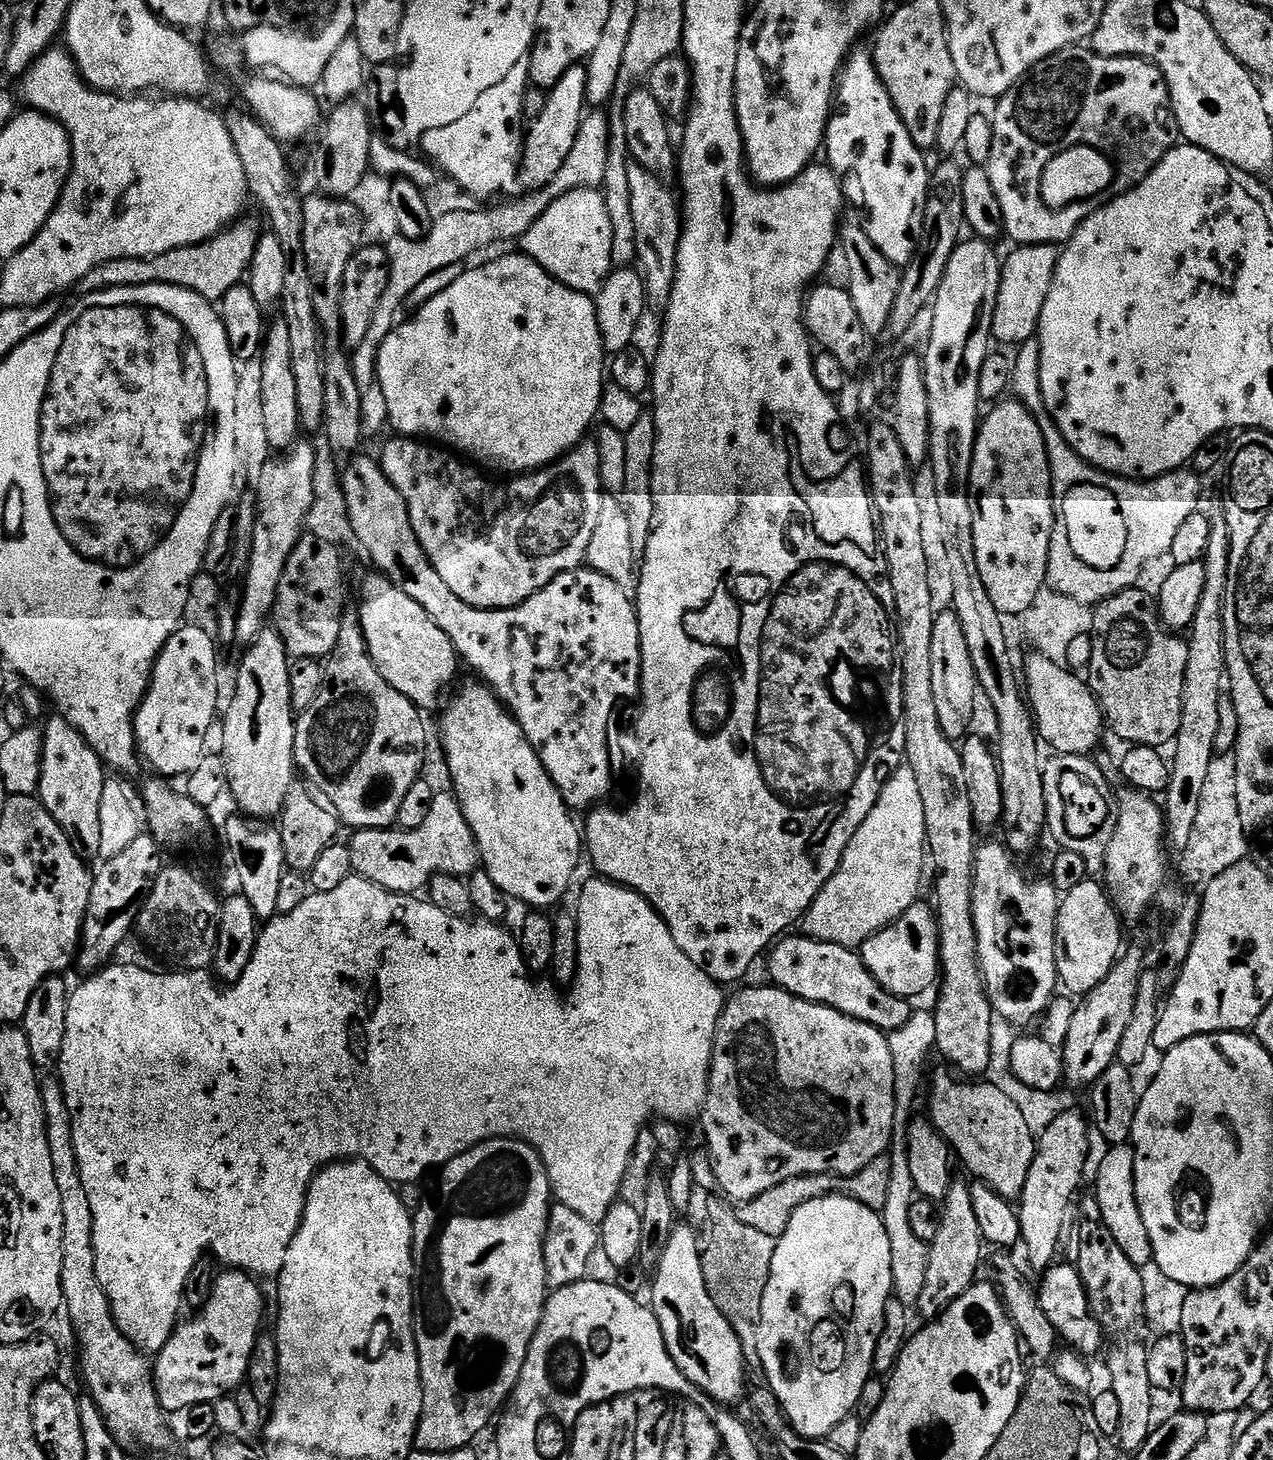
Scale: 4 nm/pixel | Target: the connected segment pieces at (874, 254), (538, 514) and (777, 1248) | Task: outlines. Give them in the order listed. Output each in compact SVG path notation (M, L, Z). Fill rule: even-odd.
M845 223L838 232L838 248L844 251L844 260L848 263L848 281L846 287L854 302L854 310L858 310L858 318L862 318L869 333L883 333L886 322L890 318L890 310L894 306L894 298L898 294L900 272L897 265L876 249L870 242L867 231L856 224Z
M416 438L395 439L385 446L384 453L379 453L380 466L384 469L386 478L390 478L390 482L398 490L398 494L402 494L410 514L410 522L414 526L414 534L418 538L426 558L430 558L434 570L438 570L438 578L442 578L442 582L446 582L446 586L450 586L450 590L454 594L458 594L458 598L462 598L462 602L466 602L475 608L489 610L513 608L521 604L523 600L529 600L534 593L541 592L551 580L558 578L558 574L572 572L575 568L581 567L585 563L588 547L590 546L590 538L594 538L594 526L598 526L598 514L602 514L602 502L606 499L605 493L602 491L600 478L599 443L592 442L592 444L588 444L589 442L581 442L568 455L560 457L555 464L537 468L535 472L517 475L515 478L509 479L512 480L509 484L500 484L492 492L491 482L486 477L479 476L479 474L484 474L477 471L471 463L465 462L460 458L454 458L451 451L445 450L440 446L433 446L428 442L421 442Z
M833 1194L814 1198L810 1202L798 1206L798 1210L794 1210L794 1214L790 1218L790 1226L786 1226L786 1230L775 1241L772 1259L767 1261L768 1281L766 1290L762 1294L762 1315L759 1318L757 1332L757 1354L764 1367L763 1379L766 1381L767 1387L780 1401L789 1424L803 1437L827 1437L829 1432L834 1430L843 1419L853 1415L862 1388L873 1375L875 1347L878 1346L878 1338L882 1334L886 1304L894 1296L892 1291L892 1241L894 1236L893 1233L888 1233L888 1228L884 1225L884 1218L881 1213L875 1212L870 1206L849 1196Z

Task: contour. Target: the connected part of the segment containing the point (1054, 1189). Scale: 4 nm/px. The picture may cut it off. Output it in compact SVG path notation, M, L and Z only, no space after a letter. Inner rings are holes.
M1073 1110L1063 1113L1047 1126L1046 1130L1036 1140L1036 1153L1032 1159L1032 1165L1026 1178L1026 1186L1018 1198L1018 1215L1020 1217L1020 1239L1023 1247L1028 1247L1028 1260L1039 1270L1047 1270L1052 1267L1057 1259L1056 1251L1060 1248L1060 1235L1064 1232L1064 1211L1073 1207L1074 1198L1080 1180L1085 1179L1084 1167L1087 1158L1087 1132L1089 1121L1079 1116L1079 1111Z

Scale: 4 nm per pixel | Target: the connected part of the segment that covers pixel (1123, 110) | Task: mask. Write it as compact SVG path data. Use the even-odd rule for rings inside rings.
M1088 46L1064 48L1061 52L1056 52L1050 58L1038 62L1010 89L1010 91L1004 96L999 97L999 99L995 101L995 104L996 116L993 115L991 117L992 149L990 150L990 158L988 159L986 169L989 174L990 184L994 188L994 194L996 194L998 198L998 205L1002 210L1002 218L1004 219L1003 231L1006 233L1006 236L1009 236L1009 238L1013 240L1011 243L1016 246L1023 246L1025 244L1055 244L1057 246L1063 246L1067 244L1070 237L1076 233L1076 227L1078 227L1086 217L1096 212L1101 204L1108 204L1114 196L1128 193L1130 189L1134 186L1138 186L1152 173L1154 165L1174 146L1172 132L1174 136L1174 133L1177 131L1176 115L1172 112L1172 96L1168 92L1168 83L1160 68L1143 58L1134 56L1102 56L1099 52ZM1077 144L1086 144L1094 149L1098 149L1099 152L1103 153L1112 161L1114 173L1111 186L1108 190L1103 191L1099 198L1079 200L1065 208L1048 208L1045 206L1044 201L1040 199L1040 179L1044 173L1044 167L1047 166L1058 153L1064 151L1066 148L1075 148Z

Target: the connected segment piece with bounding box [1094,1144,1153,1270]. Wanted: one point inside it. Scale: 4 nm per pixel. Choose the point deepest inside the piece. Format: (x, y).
(1115, 1191)

